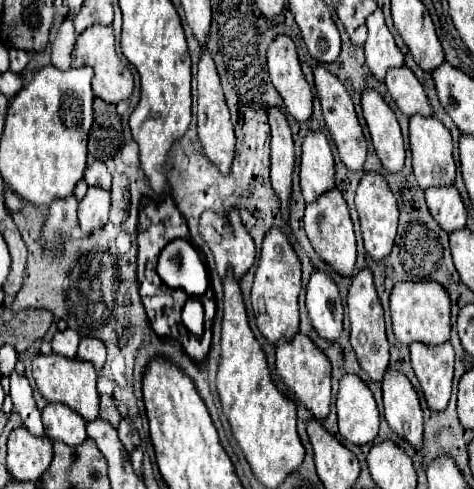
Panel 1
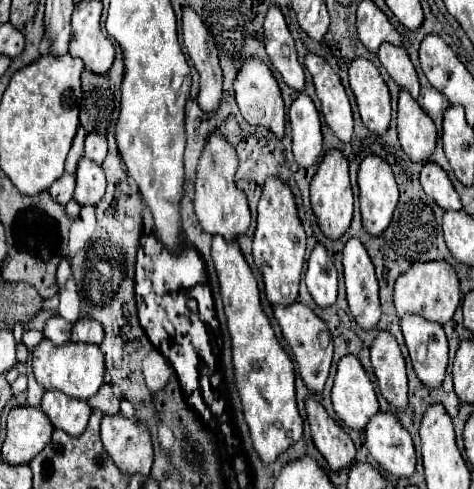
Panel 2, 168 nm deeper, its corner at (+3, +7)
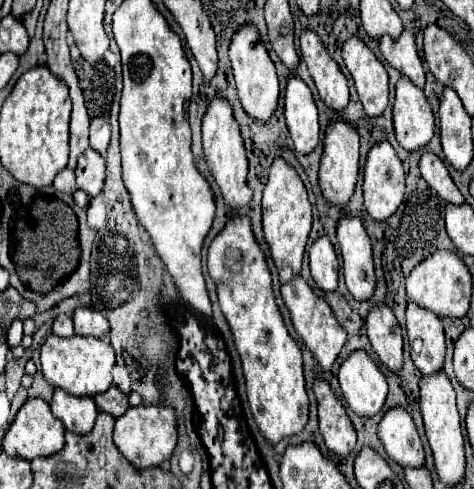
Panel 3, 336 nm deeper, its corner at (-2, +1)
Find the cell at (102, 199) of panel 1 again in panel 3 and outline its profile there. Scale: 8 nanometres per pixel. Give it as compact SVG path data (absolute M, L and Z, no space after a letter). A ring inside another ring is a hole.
M87 149L77 163L77 189L85 191L89 197L97 197L105 185L105 159L97 153Z

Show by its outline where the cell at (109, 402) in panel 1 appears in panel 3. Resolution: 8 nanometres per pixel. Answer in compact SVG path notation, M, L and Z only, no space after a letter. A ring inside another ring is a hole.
M111 385L103 395L95 395L93 397L97 407L109 415L113 415L115 419L121 417L127 409L129 409L129 401L127 401L127 395L123 395L115 385Z

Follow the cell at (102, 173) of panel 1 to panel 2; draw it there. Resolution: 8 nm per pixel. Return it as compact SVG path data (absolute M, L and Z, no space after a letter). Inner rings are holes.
M88 133L86 135L86 149L84 155L96 163L102 163L102 159L106 157L108 145L106 145L106 137L100 133Z

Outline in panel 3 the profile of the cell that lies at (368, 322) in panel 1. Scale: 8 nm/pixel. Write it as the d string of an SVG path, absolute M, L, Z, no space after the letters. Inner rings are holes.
M341 217L337 225L337 239L343 257L343 275L349 293L357 301L367 301L375 293L375 269L371 255L371 241L363 229L361 219Z

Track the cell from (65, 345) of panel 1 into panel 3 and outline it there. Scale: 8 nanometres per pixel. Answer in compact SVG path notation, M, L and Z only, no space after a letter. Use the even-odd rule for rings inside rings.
M57 315L53 321L53 335L59 337L73 337L73 319L69 315Z

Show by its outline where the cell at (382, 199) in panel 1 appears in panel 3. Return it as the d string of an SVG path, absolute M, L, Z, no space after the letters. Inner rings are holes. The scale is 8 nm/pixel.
M389 141L371 147L365 163L365 209L371 219L387 221L403 201L405 173Z

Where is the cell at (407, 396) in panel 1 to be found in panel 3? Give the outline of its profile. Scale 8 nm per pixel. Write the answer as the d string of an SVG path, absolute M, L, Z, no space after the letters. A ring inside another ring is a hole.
M385 305L373 309L369 313L365 325L367 325L367 335L371 341L371 347L377 353L379 361L391 373L401 373L403 339L401 339L401 329L399 329L399 323L397 323L393 311L389 311L389 307L385 307Z

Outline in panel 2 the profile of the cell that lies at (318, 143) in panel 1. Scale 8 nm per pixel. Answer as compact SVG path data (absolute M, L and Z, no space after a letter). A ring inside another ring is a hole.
M298 93L288 111L288 121L292 129L292 149L294 159L300 167L310 167L322 153L322 131L320 115L306 93Z

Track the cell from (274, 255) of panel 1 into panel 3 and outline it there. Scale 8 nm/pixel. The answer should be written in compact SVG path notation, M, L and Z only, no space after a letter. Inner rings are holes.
M277 157L271 165L271 173L263 191L263 235L269 245L271 259L279 271L279 281L293 281L303 263L303 253L307 245L307 237L311 231L311 203L307 199L307 189L301 177L295 173L291 165L287 165L281 157Z

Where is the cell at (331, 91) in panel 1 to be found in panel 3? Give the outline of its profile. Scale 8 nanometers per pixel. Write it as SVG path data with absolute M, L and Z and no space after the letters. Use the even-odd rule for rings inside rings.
M303 31L301 33L301 55L309 67L309 73L315 81L315 87L325 101L327 107L337 109L339 113L345 111L349 103L349 87L347 79L341 73L339 65L333 61L333 57L323 47L321 39L315 31Z

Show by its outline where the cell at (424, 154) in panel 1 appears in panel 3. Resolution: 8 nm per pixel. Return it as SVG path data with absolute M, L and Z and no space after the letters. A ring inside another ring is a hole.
M401 77L395 87L393 123L399 145L413 153L423 149L435 133L435 117L423 91L419 91L407 77Z

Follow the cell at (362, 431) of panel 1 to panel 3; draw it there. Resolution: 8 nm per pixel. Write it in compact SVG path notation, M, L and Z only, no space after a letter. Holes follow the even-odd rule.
M365 351L351 353L339 367L343 399L359 417L373 417L387 397L387 381Z

